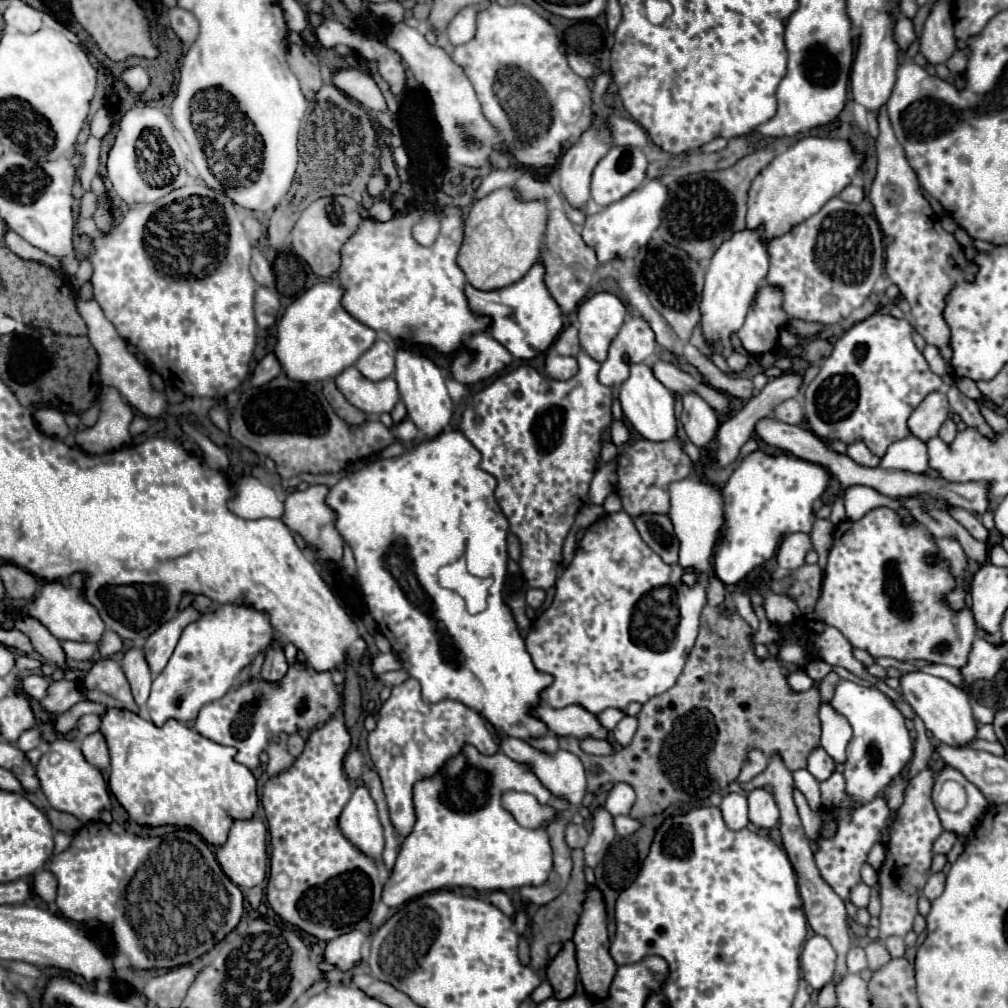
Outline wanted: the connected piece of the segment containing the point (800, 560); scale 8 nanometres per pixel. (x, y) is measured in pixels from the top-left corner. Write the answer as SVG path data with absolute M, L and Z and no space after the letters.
M788 534L778 550L778 566L782 570L796 570L804 564L804 556L812 550L810 534Z

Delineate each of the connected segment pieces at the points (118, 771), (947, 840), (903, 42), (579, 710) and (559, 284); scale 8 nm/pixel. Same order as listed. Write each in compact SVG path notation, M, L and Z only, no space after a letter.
M106 710L100 720L112 760L110 790L136 824L192 828L208 844L222 846L234 820L254 818L256 780L234 760L236 748L216 744L176 720L158 728L128 710Z
M942 832L942 836L934 842L934 852L936 854L948 854L950 848L954 846L954 842L958 840L958 834L952 832Z
M900 18L900 20L896 20L896 24L894 24L894 42L898 44L898 48L900 48L902 52L906 52L906 50L912 46L914 38L916 38L916 34L914 34L914 24L912 24L912 20L910 20L910 18Z
M538 706L534 708L534 716L546 722L546 726L558 734L558 736L574 736L574 738L602 738L606 740L606 730L600 726L594 714L584 710L582 706L566 706L566 708L548 708L548 706Z
M550 210L546 232L544 232L544 244L540 248L538 262L542 262L546 274L544 284L548 286L548 292L560 306L562 314L568 314L578 308L580 300L588 292L588 284L594 272L598 272L598 260L590 246L584 244L580 234L574 230L574 224L568 220L568 216L562 210Z

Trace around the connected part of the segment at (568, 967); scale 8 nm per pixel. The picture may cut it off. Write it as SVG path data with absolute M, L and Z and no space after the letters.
M564 942L560 952L554 960L550 960L546 968L546 978L554 988L554 996L564 1000L570 998L576 990L576 956L574 956L574 942Z

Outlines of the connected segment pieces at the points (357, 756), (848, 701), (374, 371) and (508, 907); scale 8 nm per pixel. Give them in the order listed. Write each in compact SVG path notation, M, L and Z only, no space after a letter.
M350 750L350 752L346 754L346 758L344 758L344 770L346 770L348 778L352 778L352 780L360 778L360 774L362 774L362 768L364 768L362 754L360 754L358 750Z
M842 680L836 686L830 704L838 714L842 714L850 722L854 730L852 740L848 742L846 764L842 772L846 778L846 796L852 802L852 806L842 812L852 812L872 802L888 784L894 782L894 778L900 776L904 766L912 760L914 746L904 724L902 712L878 688L868 688L850 680Z
M376 340L374 346L358 358L356 368L368 380L384 380L394 374L394 354L396 350L390 344L386 344L384 340Z
M493 891L490 895L490 902L507 916L512 916L515 913L510 898L503 891Z

